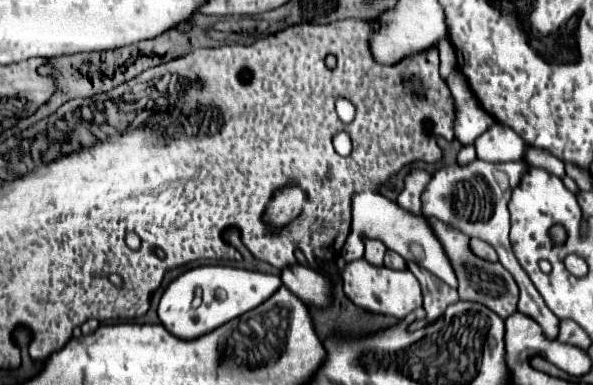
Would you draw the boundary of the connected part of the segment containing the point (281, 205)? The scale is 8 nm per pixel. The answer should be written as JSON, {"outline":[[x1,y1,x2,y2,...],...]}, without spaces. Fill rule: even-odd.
{"outline":[[285,186,275,192,265,218,271,226,289,224,289,220,293,220,301,212,303,202,305,202,305,192,301,188]]}

